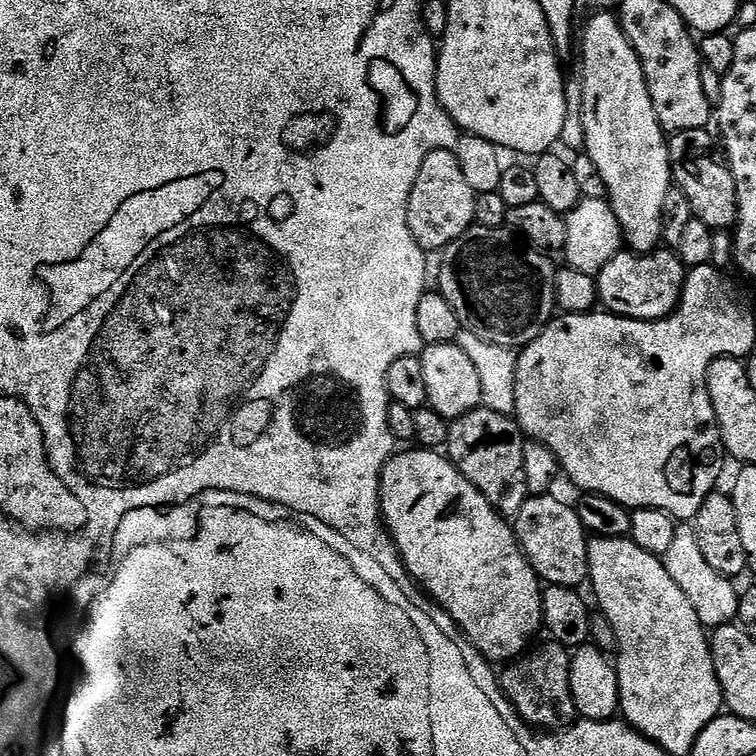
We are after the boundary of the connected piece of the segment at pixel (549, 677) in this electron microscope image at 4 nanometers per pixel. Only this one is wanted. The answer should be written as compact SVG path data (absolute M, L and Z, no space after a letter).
M547 642L537 652L527 654L511 661L499 673L500 691L508 700L511 711L517 712L523 723L536 730L564 730L577 719L574 698L570 694L569 649L555 642Z

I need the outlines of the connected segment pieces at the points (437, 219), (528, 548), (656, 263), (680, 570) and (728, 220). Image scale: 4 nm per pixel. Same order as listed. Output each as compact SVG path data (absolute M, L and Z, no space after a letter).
M434 150L434 154L426 154L426 162L422 162L422 170L418 170L418 178L414 178L414 190L410 190L408 199L408 225L414 242L423 248L425 253L439 253L453 244L466 230L476 224L476 197L478 193L466 182L462 175L462 165L458 162L453 150Z
M556 494L547 496L529 496L522 510L514 518L514 531L524 556L530 566L545 585L557 584L563 588L579 589L580 583L588 580L588 542L589 533L584 531L582 522L578 518L575 507L571 503L563 504Z
M622 250L596 277L596 294L603 311L611 312L614 316L625 316L627 320L665 320L672 311L680 305L684 293L684 277L686 269L679 255L672 250L657 250L643 253Z
M684 522L677 527L674 543L671 544L670 550L666 550L662 559L666 574L670 574L670 578L674 578L678 585L678 590L686 594L690 606L694 606L694 614L698 614L698 622L702 622L705 629L715 630L736 620L740 592L732 585L735 583L729 577L718 574L718 570L713 570L707 564L706 557L702 555L702 550L698 546L696 529L691 523Z
M708 128L677 132L668 140L668 157L672 167L672 178L675 187L690 198L690 206L695 219L706 222L713 230L728 230L736 223L738 198L732 172L727 163L712 157L712 136Z

